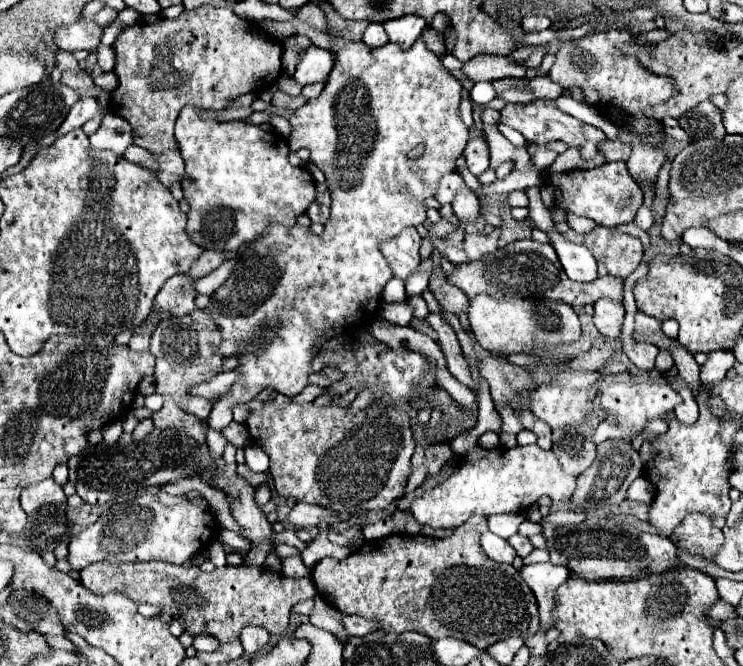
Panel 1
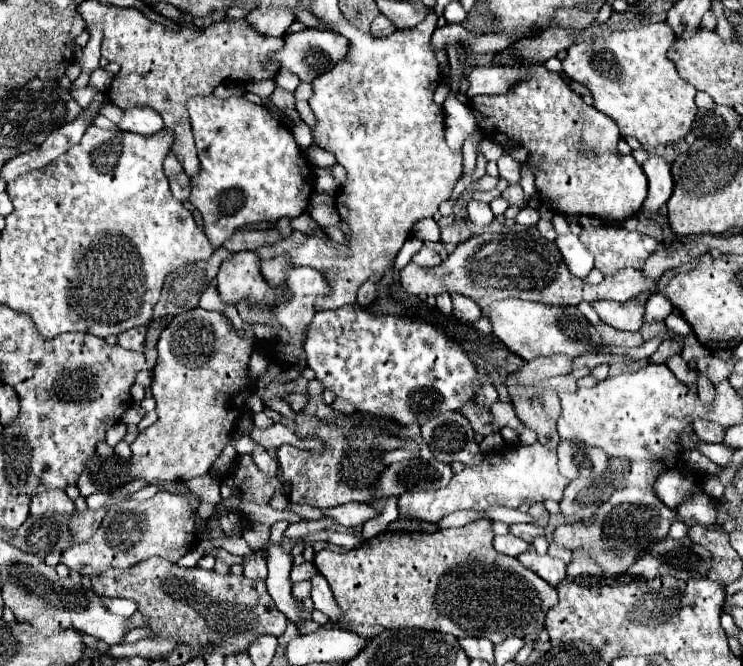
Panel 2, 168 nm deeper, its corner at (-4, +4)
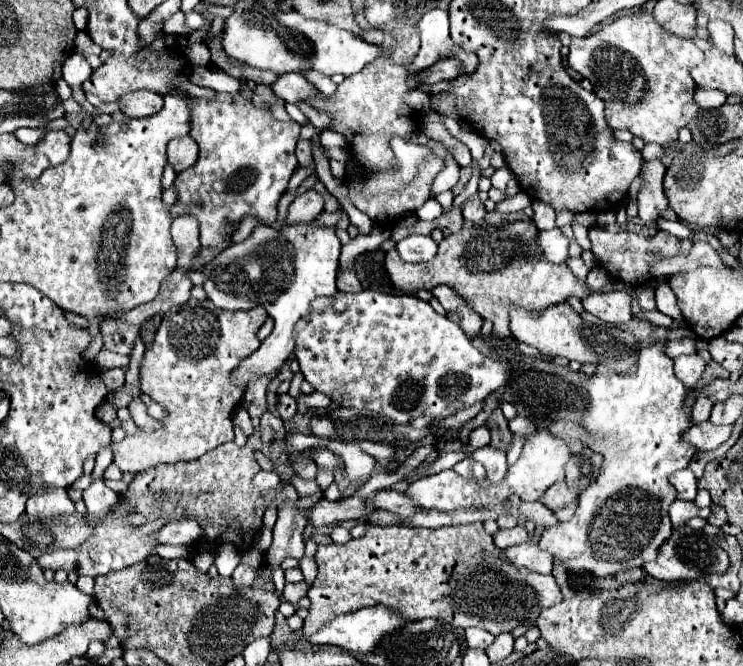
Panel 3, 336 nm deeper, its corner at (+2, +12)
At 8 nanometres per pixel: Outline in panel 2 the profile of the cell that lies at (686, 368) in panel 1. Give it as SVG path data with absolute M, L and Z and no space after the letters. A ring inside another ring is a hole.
M698 372L698 380L696 380L696 390L698 390L700 400L702 400L706 406L710 406L712 400L714 400L714 386L712 386L712 382L710 382L704 374L700 374L700 372Z

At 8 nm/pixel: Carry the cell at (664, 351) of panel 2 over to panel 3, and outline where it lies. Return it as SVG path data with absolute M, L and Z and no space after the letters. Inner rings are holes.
M680 338L680 340L670 340L666 344L666 354L670 358L682 356L682 354L696 354L696 340L692 338Z

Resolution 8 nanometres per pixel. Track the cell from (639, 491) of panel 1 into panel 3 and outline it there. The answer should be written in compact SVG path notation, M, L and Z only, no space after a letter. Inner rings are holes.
M688 468L672 474L670 484L678 490L678 498L682 498L682 500L694 500L696 498L696 492L698 492L696 476Z

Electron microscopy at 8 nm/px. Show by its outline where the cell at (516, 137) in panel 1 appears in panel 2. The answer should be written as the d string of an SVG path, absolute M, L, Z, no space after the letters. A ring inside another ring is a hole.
M574 234L558 236L556 246L560 248L564 262L574 276L586 278L590 274L590 270L594 268L594 256L590 256L590 250L578 240L578 236Z

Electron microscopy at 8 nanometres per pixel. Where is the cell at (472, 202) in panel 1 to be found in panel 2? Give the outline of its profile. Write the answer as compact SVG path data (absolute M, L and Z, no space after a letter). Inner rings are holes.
M474 198L468 202L466 210L468 210L470 222L472 222L474 226L480 226L480 228L482 228L482 226L488 226L488 224L492 222L492 218L494 218L490 206L488 206L486 202L478 202L478 200L474 200Z

